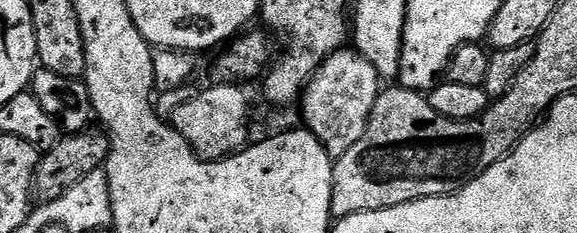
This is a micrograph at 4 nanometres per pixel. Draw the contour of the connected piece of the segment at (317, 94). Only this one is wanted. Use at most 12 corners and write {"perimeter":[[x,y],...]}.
{"perimeter":[[344,48],[301,96],[306,129],[331,157],[365,134],[380,76]]}

